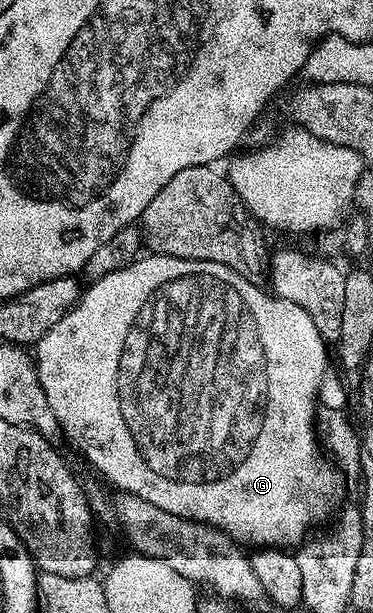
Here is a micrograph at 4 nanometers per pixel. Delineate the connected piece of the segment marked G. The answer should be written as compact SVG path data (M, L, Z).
M160 255L148 256L142 256L140 259L133 260L127 267L123 267L119 271L111 271L111 275L98 276L96 278L97 282L90 289L88 286L82 292L81 300L78 301L77 306L67 315L63 315L63 319L59 319L59 323L55 323L55 327L51 327L51 331L47 331L35 344L35 350L37 350L37 353L35 352L35 362L39 382L42 383L43 395L47 395L47 403L51 403L51 411L55 411L55 419L60 432L63 434L63 437L65 433L66 439L75 448L82 449L85 452L86 459L121 493L133 493L147 503L155 503L155 507L163 507L163 511L171 511L171 515L186 517L188 521L203 521L206 525L211 525L213 528L221 530L222 533L225 533L228 537L233 538L234 541L245 547L293 547L289 545L297 544L297 546L300 546L310 532L310 530L308 531L309 521L323 520L329 513L329 500L337 493L337 477L333 474L334 466L332 464L329 466L321 458L323 449L319 444L319 433L314 424L316 392L319 388L319 383L326 380L327 377L327 373L321 365L321 358L327 354L327 347L325 347L327 345L326 338L321 336L319 327L315 327L311 315L307 315L307 311L303 307L299 307L299 303L291 303L287 299L276 296L269 291L264 293L257 286L260 284L254 283L250 278L239 276L235 271L231 271L219 263L196 261L195 259L179 259L178 257L162 257Z

